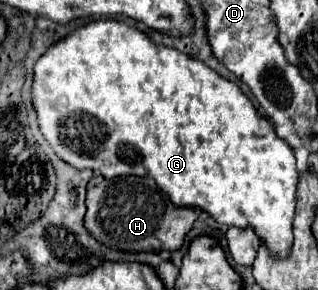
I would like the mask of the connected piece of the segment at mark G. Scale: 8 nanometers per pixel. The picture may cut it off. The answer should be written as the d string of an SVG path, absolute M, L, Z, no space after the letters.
M106 18L106 20L92 20L76 30L72 30L68 36L60 38L48 50L36 60L34 64L34 80L32 80L32 104L38 116L38 126L46 142L54 148L58 158L62 158L66 164L74 166L76 170L90 168L94 174L100 174L104 178L116 178L116 176L150 176L168 196L174 204L182 208L202 208L208 212L216 222L228 224L228 226L238 226L246 228L248 224L254 228L254 232L260 236L262 242L276 254L276 256L286 256L290 252L292 244L292 220L294 220L294 206L296 206L296 184L298 184L298 170L296 170L296 160L292 148L278 138L274 132L274 126L262 118L254 104L246 98L246 94L240 92L240 88L218 76L212 68L202 64L196 58L190 58L184 52L178 52L168 46L156 46L140 28L128 26L122 20Z

